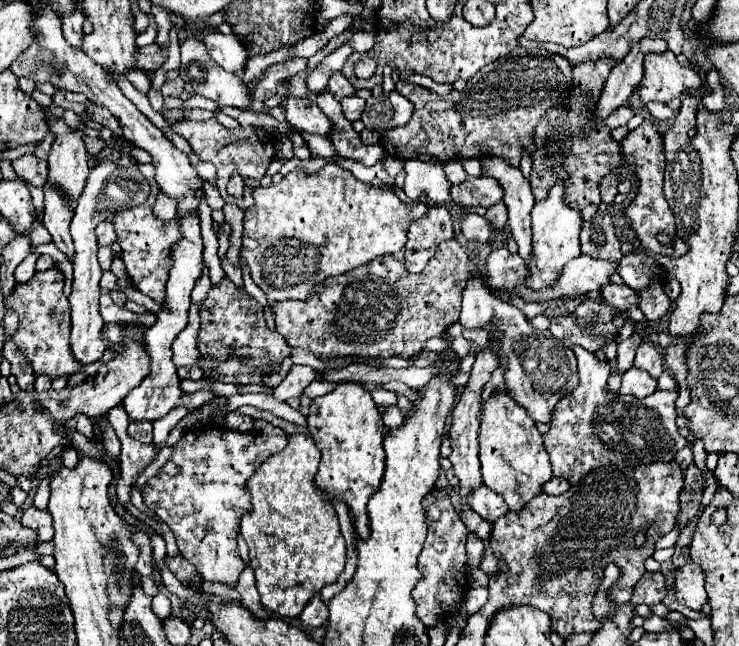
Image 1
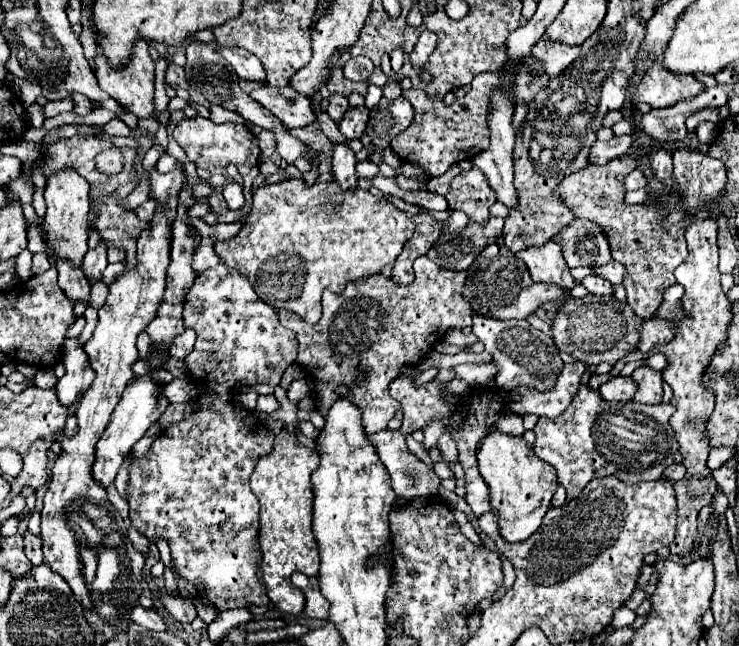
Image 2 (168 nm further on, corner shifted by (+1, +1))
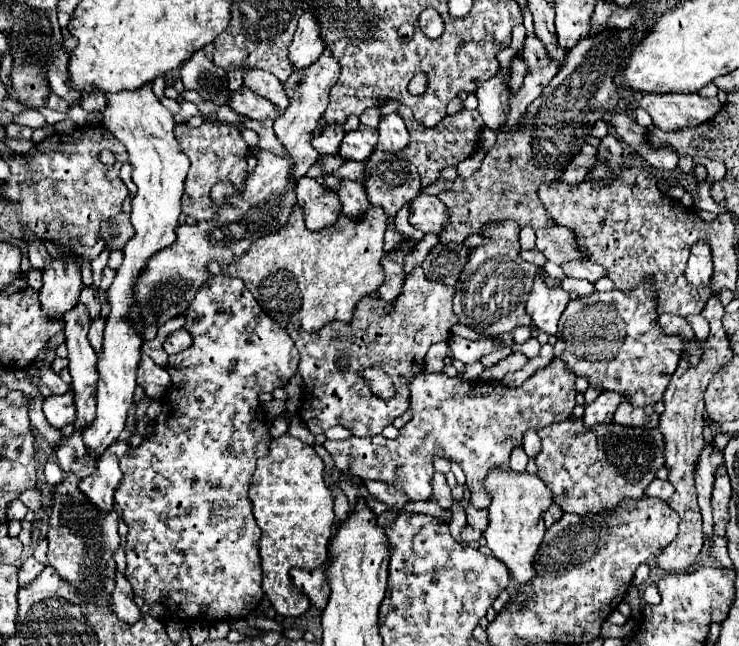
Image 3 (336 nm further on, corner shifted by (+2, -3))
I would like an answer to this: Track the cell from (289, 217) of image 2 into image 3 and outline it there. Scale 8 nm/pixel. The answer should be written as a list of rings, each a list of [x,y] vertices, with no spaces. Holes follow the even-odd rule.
[[[296,204],[290,212],[288,222],[282,228],[262,236],[262,240],[256,240],[244,256],[234,258],[234,262],[230,264],[210,262],[208,270],[212,274],[228,274],[242,278],[246,288],[262,306],[262,310],[280,326],[298,324],[306,332],[316,332],[330,320],[350,322],[356,302],[362,296],[374,294],[380,288],[384,280],[384,268],[380,264],[380,258],[384,256],[386,224],[388,224],[388,216],[382,212],[382,208],[370,204],[368,210],[362,214],[362,218],[350,218],[346,214],[340,214],[336,224],[326,226],[318,232],[310,232],[304,224],[304,208]]]

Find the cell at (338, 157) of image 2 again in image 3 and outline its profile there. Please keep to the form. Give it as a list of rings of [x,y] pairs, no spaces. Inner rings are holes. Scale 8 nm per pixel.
[[[340,180],[340,188],[336,190],[340,202],[342,202],[342,212],[348,216],[358,218],[366,208],[368,208],[368,200],[366,200],[366,190],[362,184],[352,182],[352,180]]]

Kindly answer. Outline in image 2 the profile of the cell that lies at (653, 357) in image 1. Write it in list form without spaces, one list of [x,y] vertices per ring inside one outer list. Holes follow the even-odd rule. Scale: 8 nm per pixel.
[[[641,366],[631,374],[631,378],[637,384],[637,392],[633,396],[635,402],[639,402],[639,404],[659,404],[661,402],[661,396],[663,396],[661,372]]]

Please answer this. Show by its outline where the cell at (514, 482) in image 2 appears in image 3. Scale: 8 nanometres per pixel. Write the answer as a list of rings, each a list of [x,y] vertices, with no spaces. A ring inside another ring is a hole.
[[[498,466],[488,472],[484,488],[492,496],[488,512],[488,530],[484,532],[488,548],[498,560],[502,560],[508,566],[516,584],[526,584],[534,578],[532,562],[538,544],[542,542],[542,536],[546,532],[544,512],[552,504],[552,492],[538,474],[512,472]]]

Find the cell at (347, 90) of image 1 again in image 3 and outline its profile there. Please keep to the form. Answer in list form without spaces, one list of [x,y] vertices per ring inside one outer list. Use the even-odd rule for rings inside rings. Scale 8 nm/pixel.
[[[330,124],[330,126],[326,126],[324,132],[320,132],[320,136],[314,136],[312,142],[314,142],[314,148],[318,148],[320,156],[336,154],[338,146],[342,142],[342,136],[344,136],[342,124]]]

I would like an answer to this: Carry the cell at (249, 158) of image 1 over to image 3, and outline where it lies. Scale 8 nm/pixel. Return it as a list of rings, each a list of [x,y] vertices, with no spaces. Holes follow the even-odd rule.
[[[202,122],[202,126],[192,128],[188,124],[176,124],[174,128],[182,150],[190,158],[190,170],[186,178],[186,188],[182,196],[182,214],[196,220],[214,220],[218,216],[218,204],[210,198],[210,190],[218,182],[230,182],[236,188],[242,188],[248,176],[248,156],[250,148],[240,136],[240,130],[232,124],[212,124]]]

